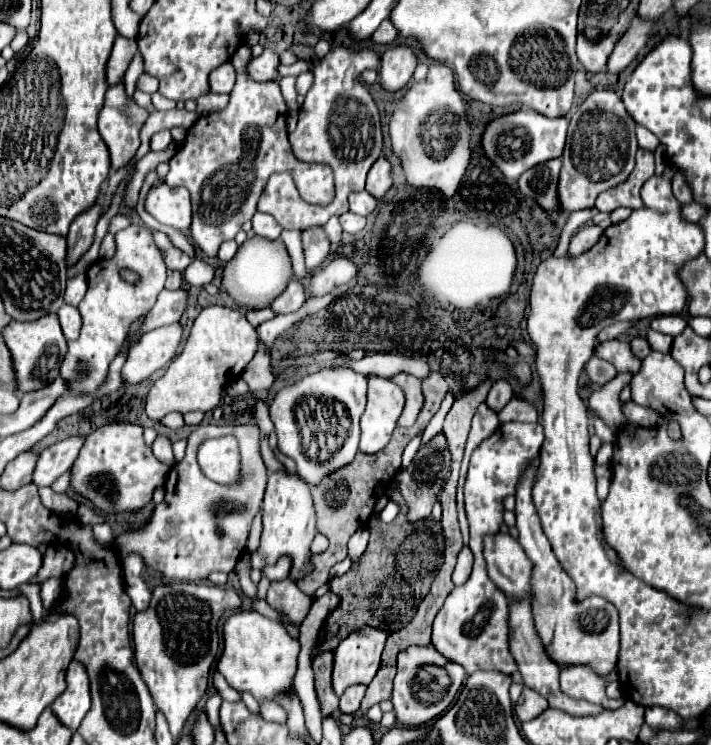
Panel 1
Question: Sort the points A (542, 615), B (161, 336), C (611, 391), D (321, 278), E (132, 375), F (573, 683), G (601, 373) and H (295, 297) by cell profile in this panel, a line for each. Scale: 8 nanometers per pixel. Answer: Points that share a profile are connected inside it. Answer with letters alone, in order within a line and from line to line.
A
B E
C
D
F
G
H

